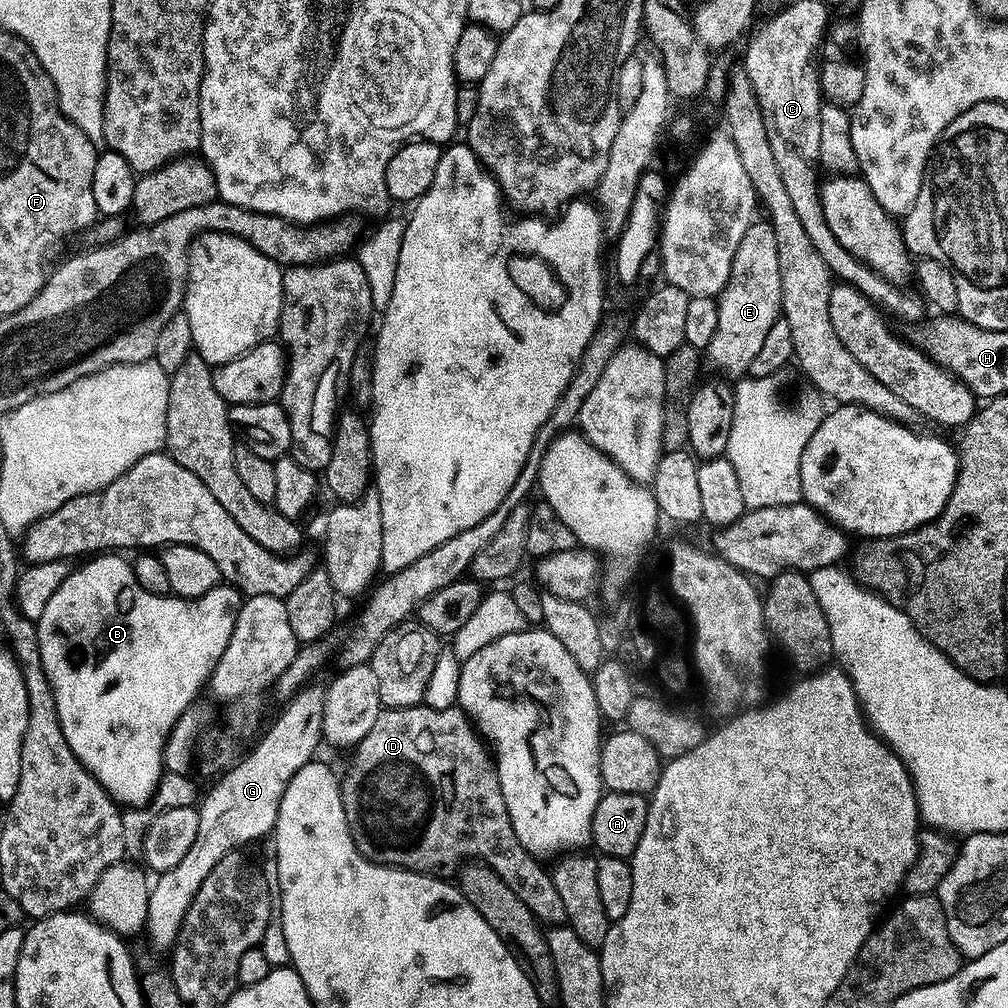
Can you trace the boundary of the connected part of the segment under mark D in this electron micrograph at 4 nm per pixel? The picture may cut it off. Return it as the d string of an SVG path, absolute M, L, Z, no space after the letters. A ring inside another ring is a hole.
M459 707L384 708L374 726L370 726L370 734L355 745L352 754L344 776L342 772L340 797L350 834L361 854L373 864L387 864L389 868L408 868L412 872L448 878L452 871L453 875L461 867L465 858L471 858L489 864L498 878L502 878L502 882L506 882L506 886L526 902L541 925L560 926L565 923L566 906L562 906L562 897L554 887L551 871L543 868L540 865L543 863L527 852L522 842L518 842L518 834L514 834L514 826L506 810L506 798L502 798L493 753Z

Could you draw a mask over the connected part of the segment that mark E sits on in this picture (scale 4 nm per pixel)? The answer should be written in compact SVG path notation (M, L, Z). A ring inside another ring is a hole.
M757 219L746 230L738 251L734 253L734 266L730 266L730 278L720 291L718 306L718 330L710 338L706 360L717 368L717 373L728 378L745 375L758 355L758 349L774 322L782 316L782 274L778 266L778 242L767 219Z

